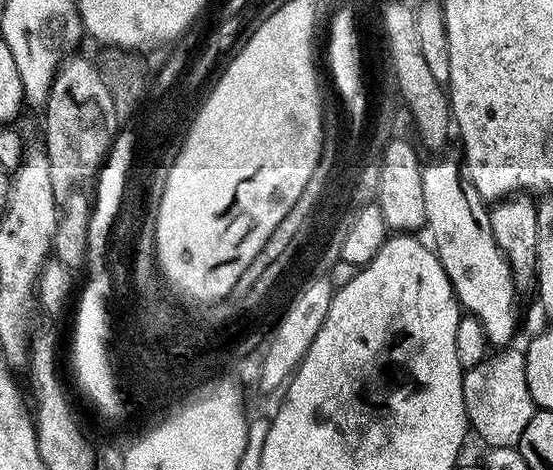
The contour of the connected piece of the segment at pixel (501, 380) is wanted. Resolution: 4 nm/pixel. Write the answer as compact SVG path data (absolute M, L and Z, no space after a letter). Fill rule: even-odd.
M506 348L462 374L466 420L488 448L516 446L537 410L527 388L525 352L522 348L515 348Z

